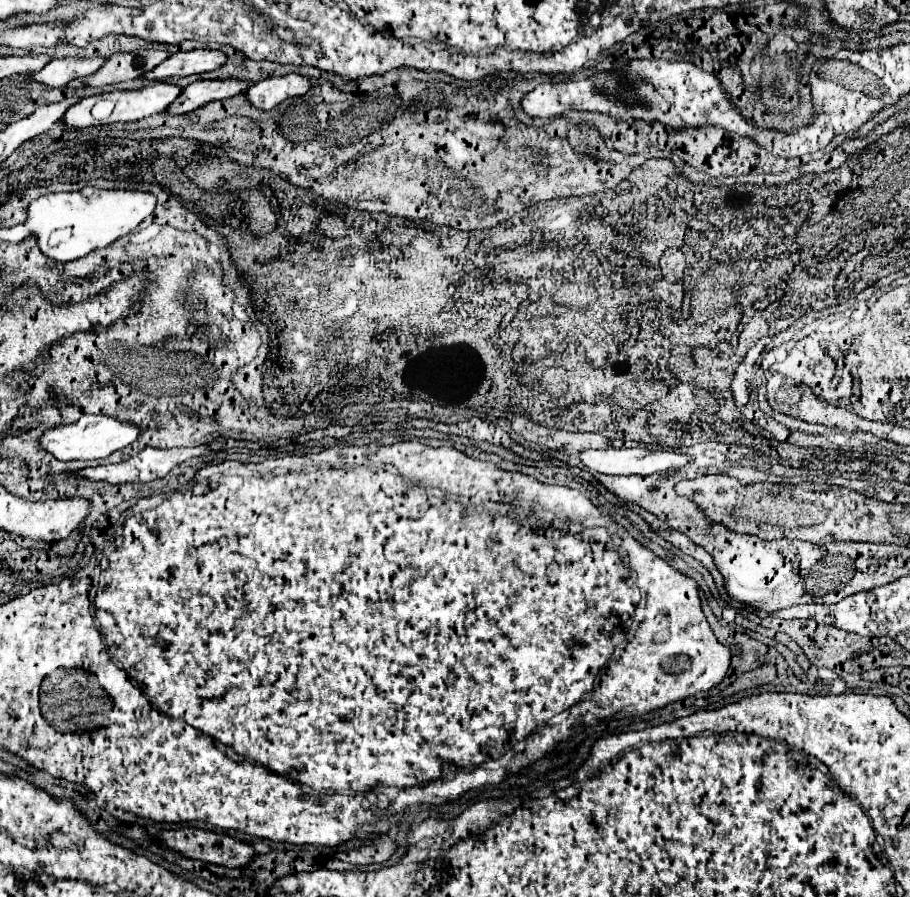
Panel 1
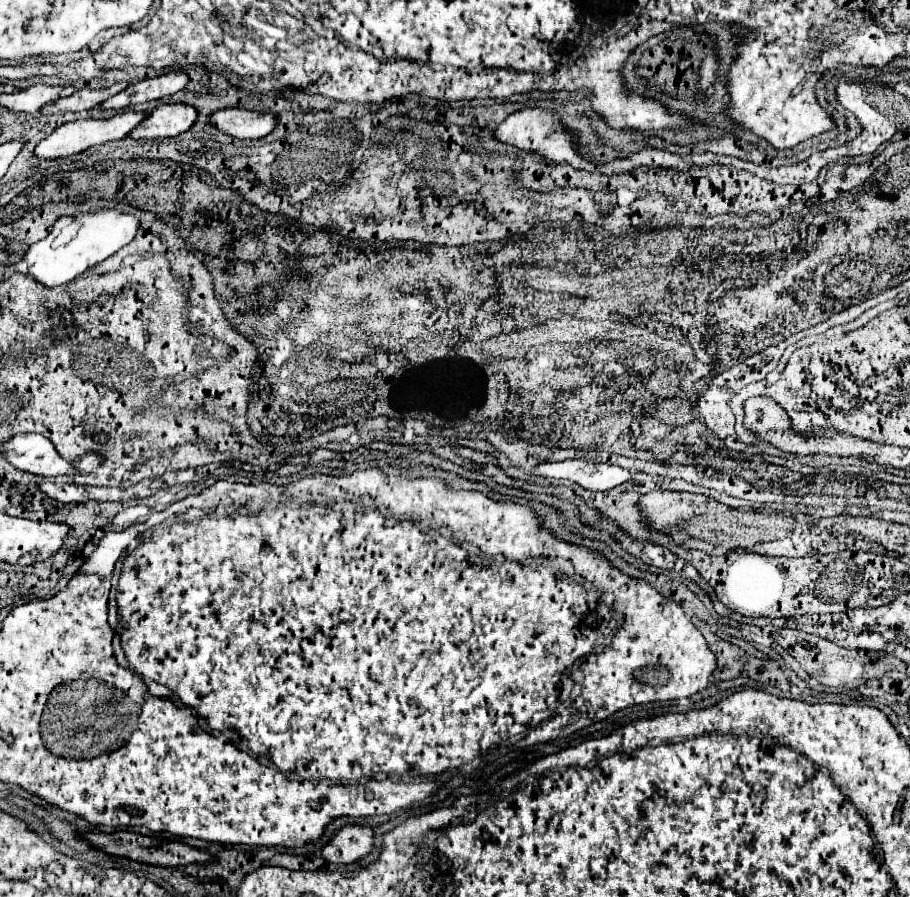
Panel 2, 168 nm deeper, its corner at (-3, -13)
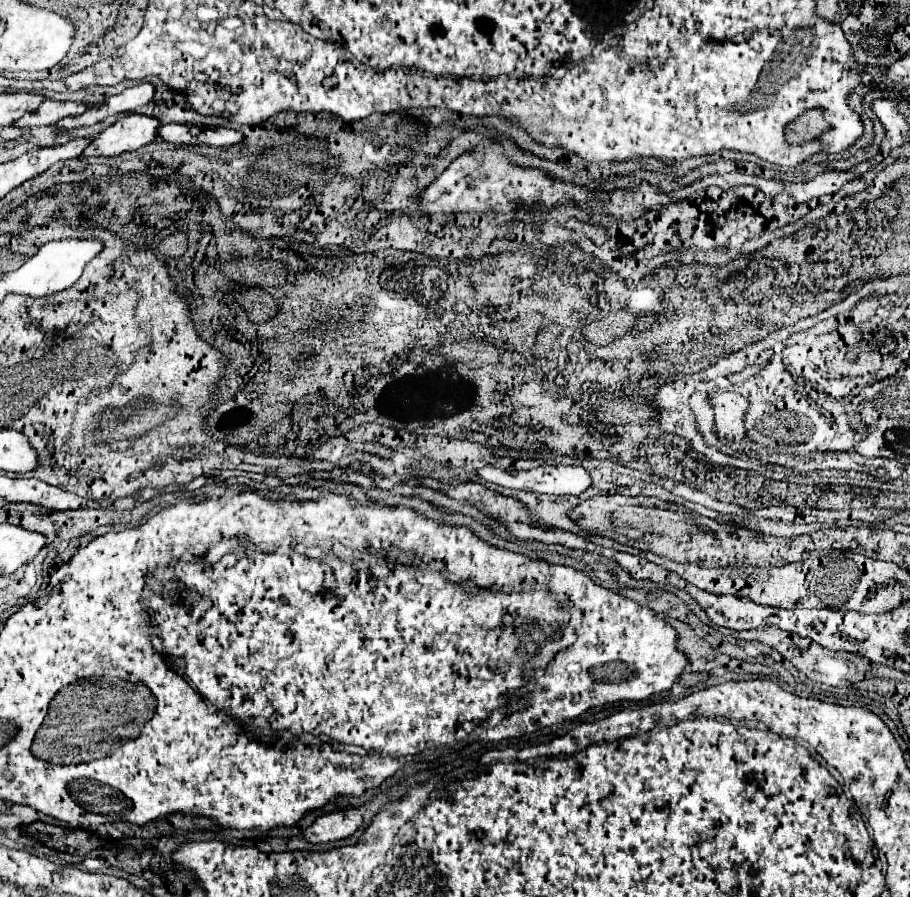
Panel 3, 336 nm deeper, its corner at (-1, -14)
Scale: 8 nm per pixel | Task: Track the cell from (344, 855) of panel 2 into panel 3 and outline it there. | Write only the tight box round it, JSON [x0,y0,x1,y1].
[304,807,362,843]

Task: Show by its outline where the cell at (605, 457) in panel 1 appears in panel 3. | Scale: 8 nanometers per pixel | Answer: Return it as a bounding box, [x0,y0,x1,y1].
[472,465,590,495]

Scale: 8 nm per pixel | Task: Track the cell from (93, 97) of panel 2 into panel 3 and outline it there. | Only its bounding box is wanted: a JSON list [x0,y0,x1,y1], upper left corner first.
[30,101,86,125]

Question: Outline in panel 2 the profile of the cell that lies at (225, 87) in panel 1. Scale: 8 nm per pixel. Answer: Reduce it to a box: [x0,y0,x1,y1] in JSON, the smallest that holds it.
[130,104,198,138]

